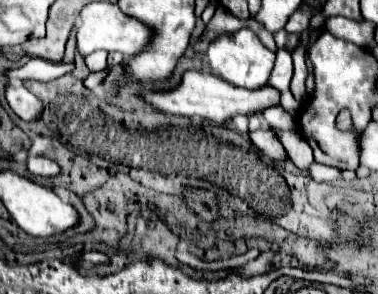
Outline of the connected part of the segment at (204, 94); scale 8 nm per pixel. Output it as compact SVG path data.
M186 71L182 75L182 83L174 89L174 91L166 91L166 93L148 93L146 101L168 115L182 115L182 117L194 117L198 115L200 119L208 119L214 121L218 125L224 125L226 121L230 121L236 115L254 115L254 113L262 113L268 107L274 107L280 103L280 91L266 85L262 89L256 91L248 91L248 89L240 89L234 87L230 83L226 83L224 79L212 75L212 73L202 73L202 71Z

